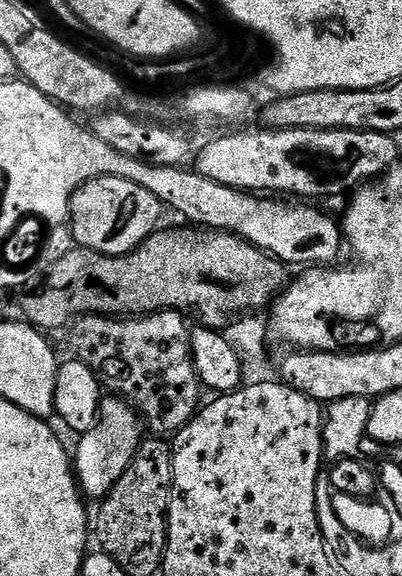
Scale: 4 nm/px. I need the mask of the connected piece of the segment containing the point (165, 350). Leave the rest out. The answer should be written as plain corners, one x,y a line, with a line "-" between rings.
157,311
153,314
146,315
146,316
143,316
143,317
109,317
109,316
106,316
106,315
82,315
82,316
79,316
79,318
77,318
75,320
75,322
73,322
71,324
71,327
70,327
70,332
72,331
72,347
73,347
74,350
76,350
76,351
73,351
73,352
74,352
75,358
78,358
78,359
82,360
84,362
84,364
90,370
92,370
93,373
97,377
99,377
99,379
101,381
101,384
103,384
103,386
105,388
107,388
107,390
108,390
108,387
109,387
110,390
112,390
112,391
109,391
109,392
111,392
111,394
113,396
119,397
119,398
127,401
129,404
131,404
131,406
133,408
135,408
135,410
137,412
139,412
139,414
141,416
143,416
143,418
146,420
146,423
147,423
146,418
148,418
148,423
149,423
150,426
152,426
152,427
172,427
171,429
176,429
176,428
179,428
181,426
181,424
189,423
191,421
191,419
193,419
193,417
196,416
196,412
197,412
198,408
201,406
201,403
202,403
202,398
200,399
200,391
202,392
202,384
201,384
201,381
200,381
199,377
196,375
196,366
194,365
194,361
192,360
192,348
190,346
190,327
189,327
189,324
186,325
186,324
184,324
184,322
186,322
185,316
183,314
181,314
181,312
178,312
178,311

